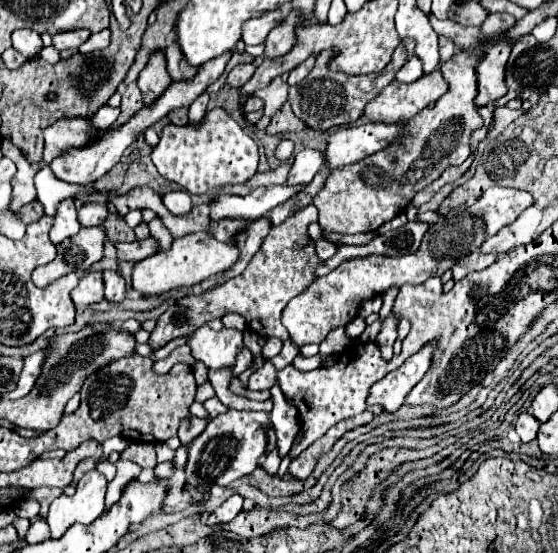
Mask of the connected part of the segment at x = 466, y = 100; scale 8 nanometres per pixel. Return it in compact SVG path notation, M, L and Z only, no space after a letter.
M485 42L473 56L469 50L457 50L447 62L441 64L441 74L449 82L449 92L437 100L433 108L421 110L417 116L403 122L403 132L381 152L345 168L335 168L321 192L313 198L319 210L319 226L329 232L359 234L375 232L379 226L395 218L405 210L411 198L437 180L449 166L463 164L469 154L471 134L483 126L483 118L477 114L477 74L475 66Z

